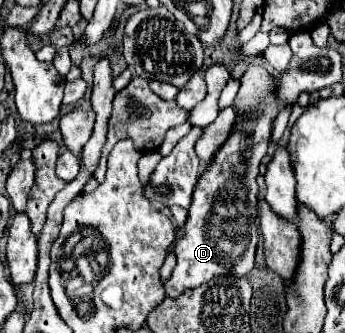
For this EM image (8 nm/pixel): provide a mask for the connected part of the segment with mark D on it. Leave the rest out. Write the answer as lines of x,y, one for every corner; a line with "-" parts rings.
250,65
246,73
240,79
240,91
236,95
236,109
242,113
242,125
238,125
238,131
230,135
230,141
222,145
218,157
214,157
214,165
206,169
206,173
198,179
198,185
192,195
192,203
188,207
188,219
182,227
182,237
174,245
176,253
176,267
172,271
170,281
166,283
166,291
170,297
178,297
178,287
182,289
194,289
202,283
212,281
214,277
232,273
236,277
246,277
254,267
254,253
258,243
258,229
256,229
256,199
258,199
258,165
262,157
266,155
268,143
270,143
270,131
272,121
278,115
278,109
274,109
274,99
270,97
270,73
262,65

